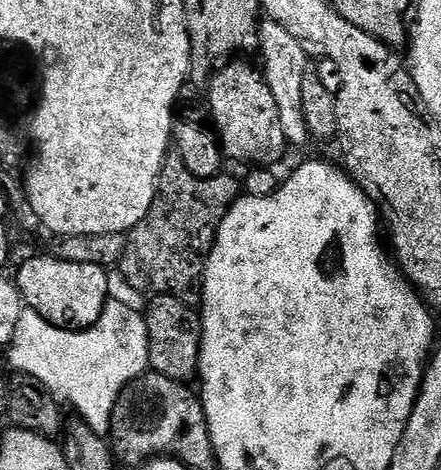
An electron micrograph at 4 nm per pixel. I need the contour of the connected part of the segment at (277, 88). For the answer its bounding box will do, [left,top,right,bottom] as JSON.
[257,18,310,144]

